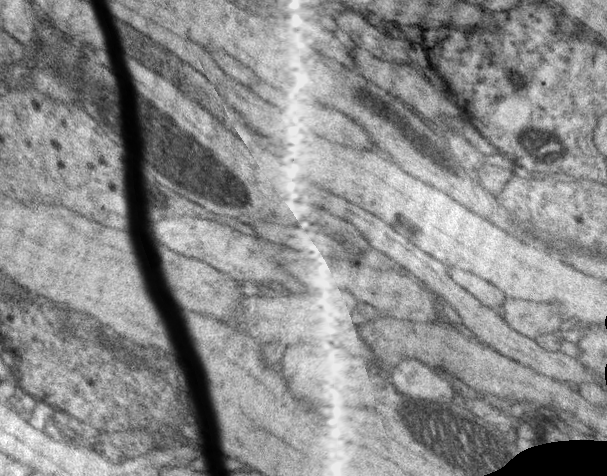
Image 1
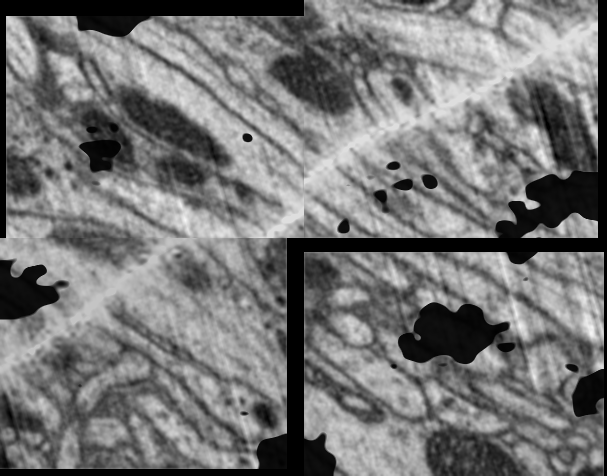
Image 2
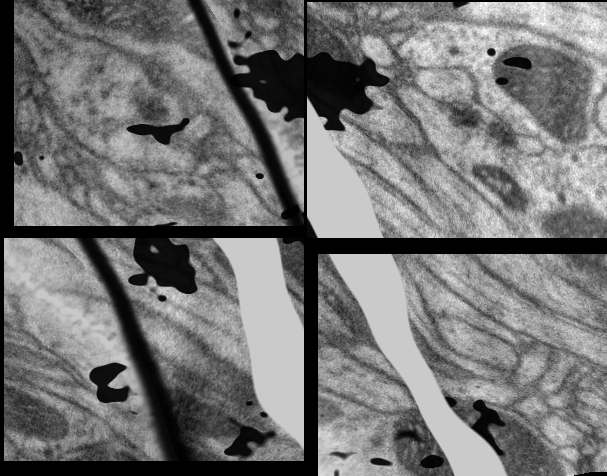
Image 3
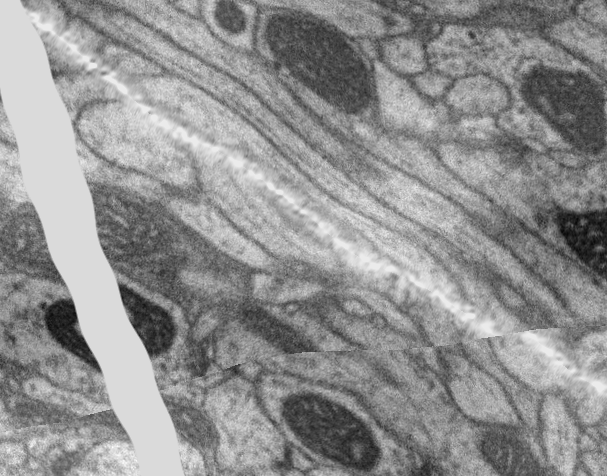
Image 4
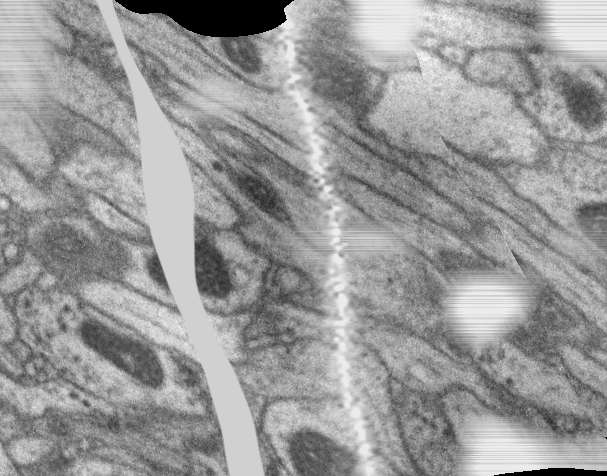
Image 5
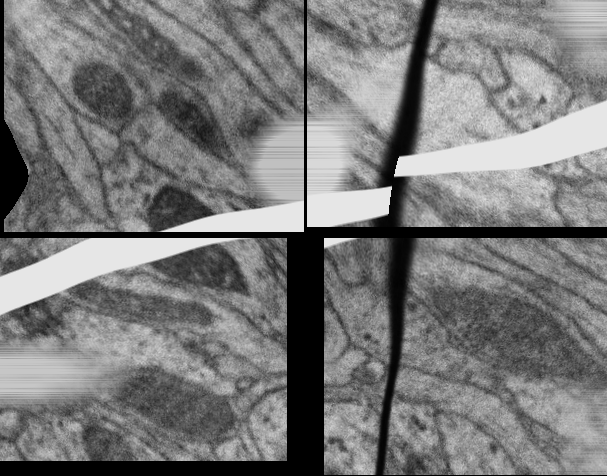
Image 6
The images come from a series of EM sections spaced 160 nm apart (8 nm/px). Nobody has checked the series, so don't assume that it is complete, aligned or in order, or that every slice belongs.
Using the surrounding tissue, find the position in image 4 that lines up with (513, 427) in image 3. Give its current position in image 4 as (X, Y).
(540, 446)

